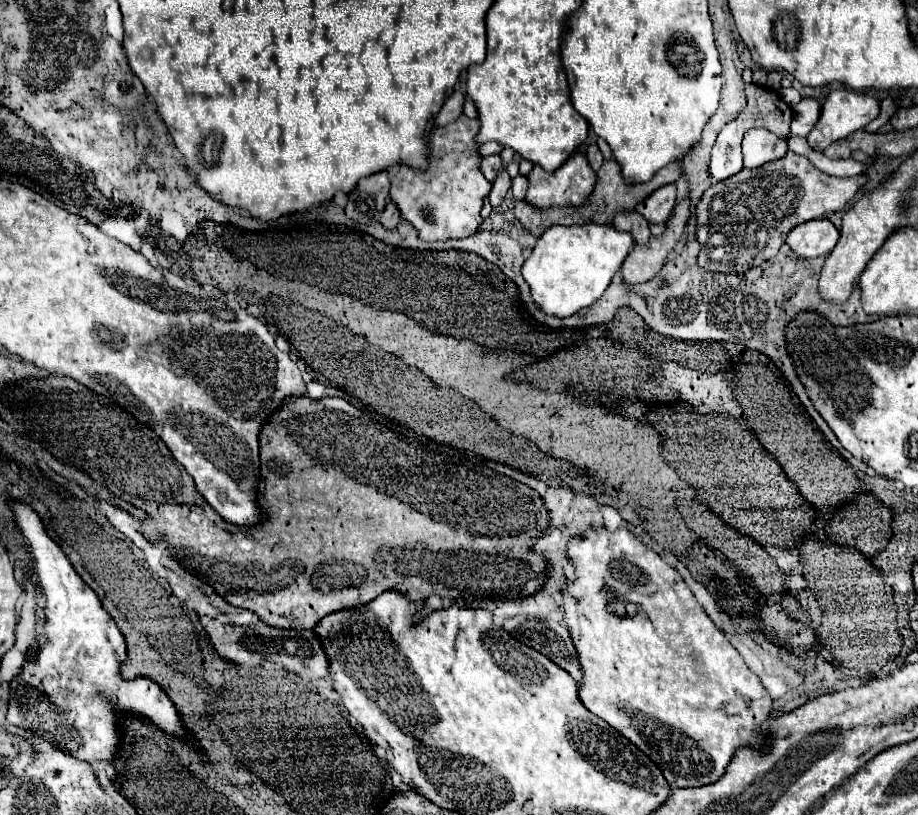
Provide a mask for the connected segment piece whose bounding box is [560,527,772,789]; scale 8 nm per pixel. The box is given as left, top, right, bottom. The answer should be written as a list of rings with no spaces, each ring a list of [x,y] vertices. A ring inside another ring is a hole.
[[[620,527],[616,531],[606,531],[606,529],[590,531],[588,529],[586,537],[576,537],[576,539],[568,541],[566,557],[570,559],[572,567],[574,567],[574,579],[566,579],[566,583],[562,585],[564,601],[562,601],[560,609],[564,613],[564,623],[570,631],[572,643],[578,653],[580,669],[582,669],[582,681],[578,683],[578,697],[590,713],[604,719],[610,727],[614,727],[618,733],[622,733],[626,739],[630,739],[638,749],[642,749],[642,753],[646,753],[660,767],[664,779],[668,781],[668,785],[672,789],[710,785],[710,783],[718,781],[718,777],[722,777],[726,763],[730,763],[730,759],[738,747],[744,747],[744,745],[766,747],[768,739],[766,739],[766,733],[762,733],[762,731],[766,729],[766,721],[772,711],[770,695],[762,687],[760,679],[748,669],[748,665],[744,663],[740,653],[724,637],[724,633],[710,621],[710,617],[704,613],[702,605],[696,601],[696,597],[692,595],[692,591],[688,589],[688,585],[684,583],[684,579],[680,577],[680,573],[674,567],[670,567],[656,551],[646,547],[626,527]]]

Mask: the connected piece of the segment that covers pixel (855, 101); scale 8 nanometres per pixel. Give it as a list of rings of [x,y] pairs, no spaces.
[[[836,89],[828,95],[814,131],[806,137],[810,147],[824,151],[830,143],[864,129],[880,113],[880,103],[872,95]]]

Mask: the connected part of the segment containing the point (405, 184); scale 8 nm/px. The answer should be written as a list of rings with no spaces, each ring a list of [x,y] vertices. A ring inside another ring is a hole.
[[[460,115],[450,125],[434,129],[428,135],[430,167],[426,171],[416,171],[408,165],[402,165],[392,177],[390,199],[398,205],[402,217],[416,227],[420,239],[426,241],[460,239],[478,231],[482,223],[480,209],[492,185],[484,179],[480,171],[482,157],[476,153],[478,149],[478,145],[474,143],[476,133],[478,121]]]

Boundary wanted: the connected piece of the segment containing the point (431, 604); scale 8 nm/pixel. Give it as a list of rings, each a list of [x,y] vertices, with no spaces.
[[[430,595],[430,597],[426,599],[426,603],[424,603],[422,613],[418,613],[414,619],[418,621],[418,619],[422,619],[424,615],[428,615],[430,611],[436,611],[436,609],[442,609],[442,607],[444,607],[444,599],[442,599],[442,597],[438,597],[438,595]]]

